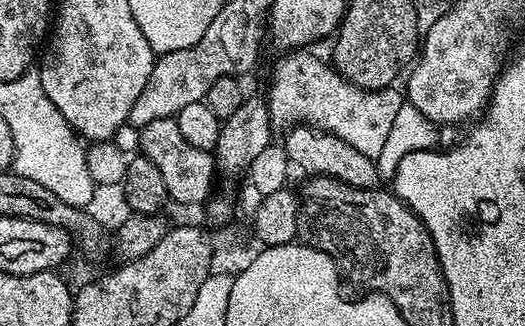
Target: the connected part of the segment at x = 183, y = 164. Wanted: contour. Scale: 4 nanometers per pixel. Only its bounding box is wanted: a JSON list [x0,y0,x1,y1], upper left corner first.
[137,117,216,206]

